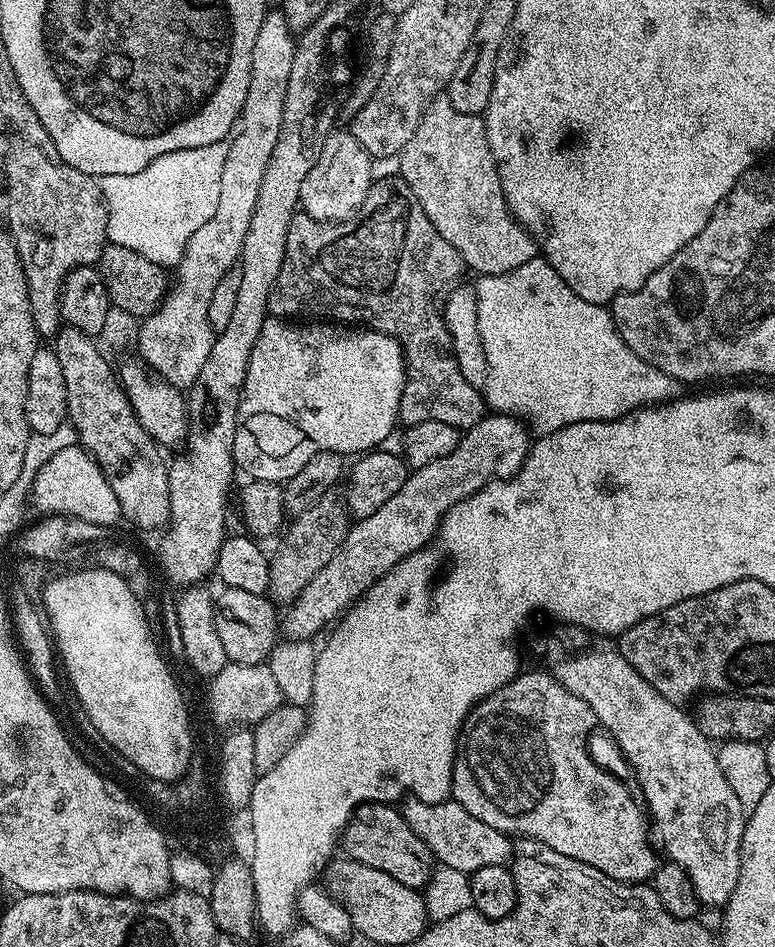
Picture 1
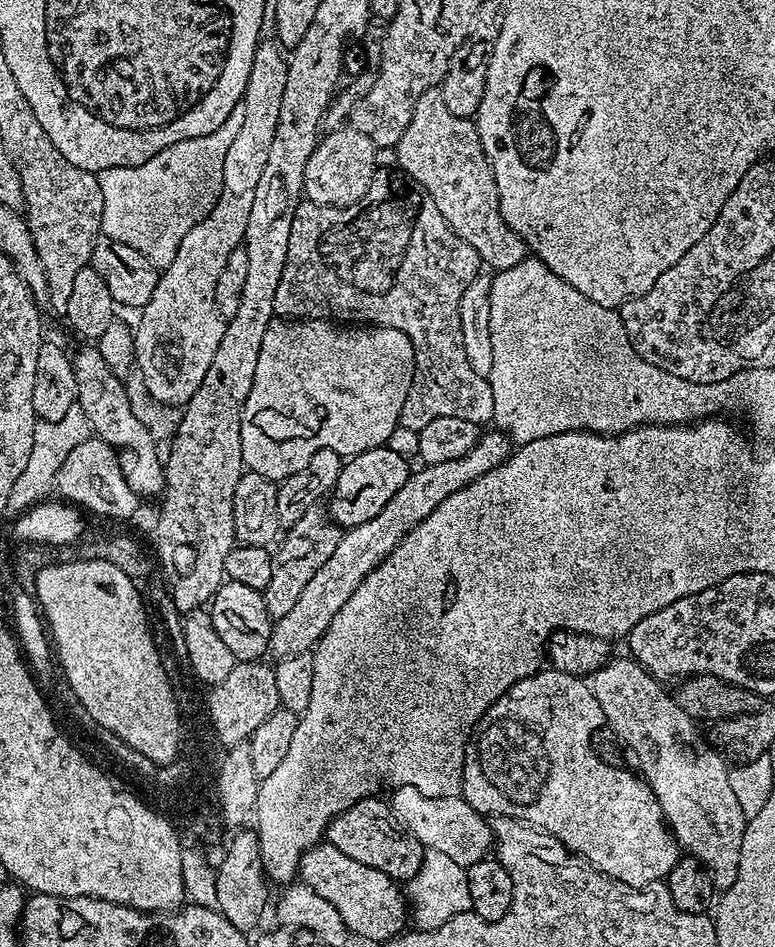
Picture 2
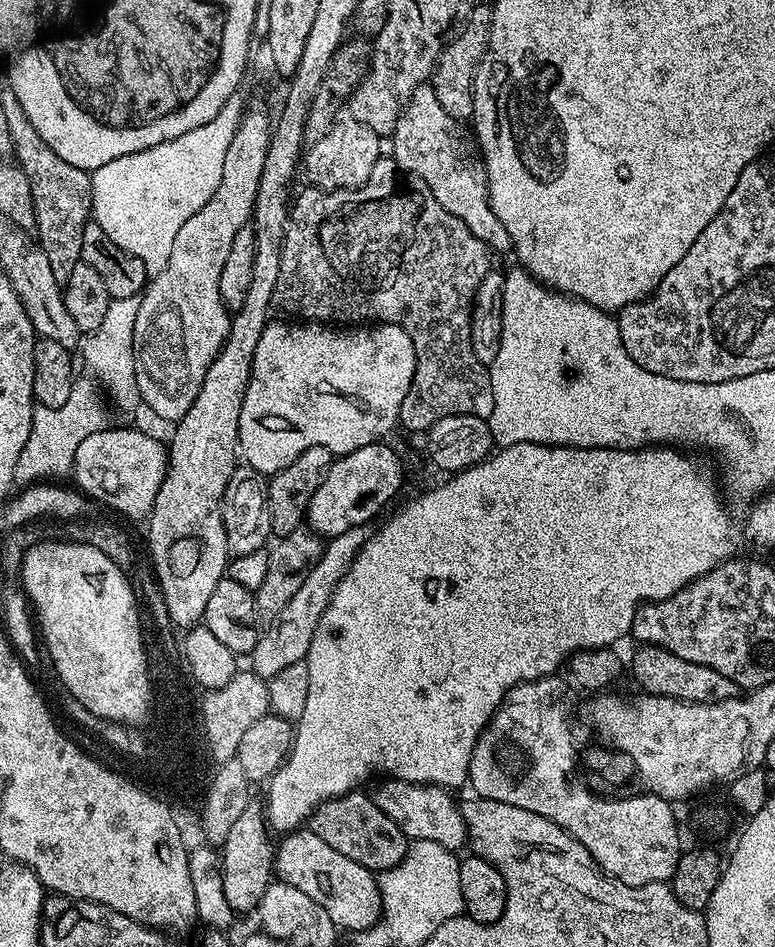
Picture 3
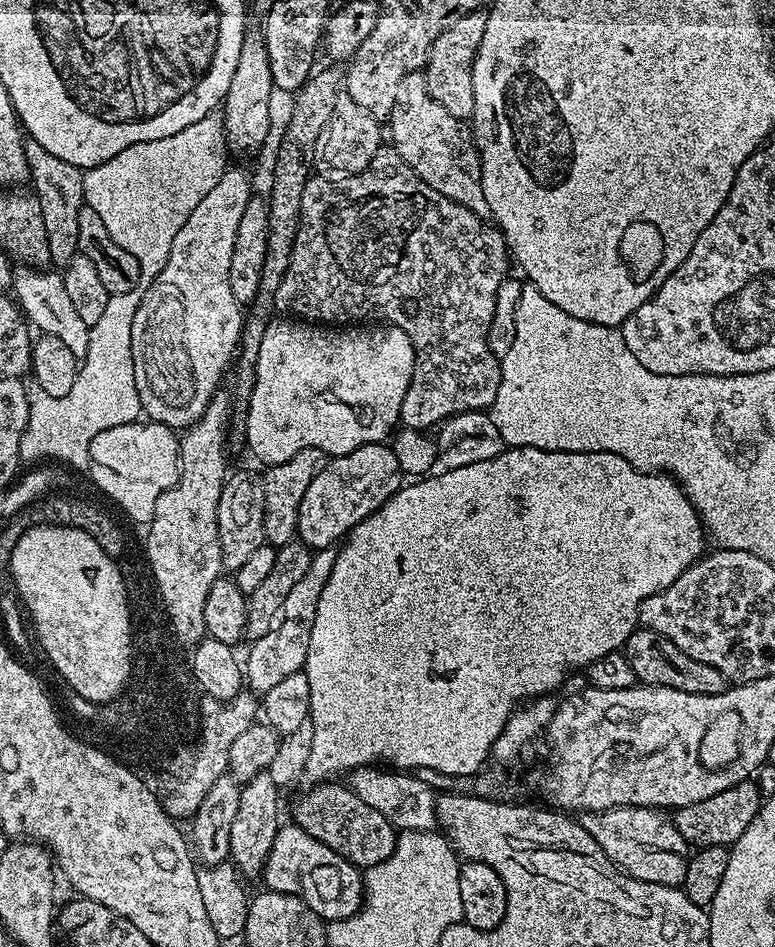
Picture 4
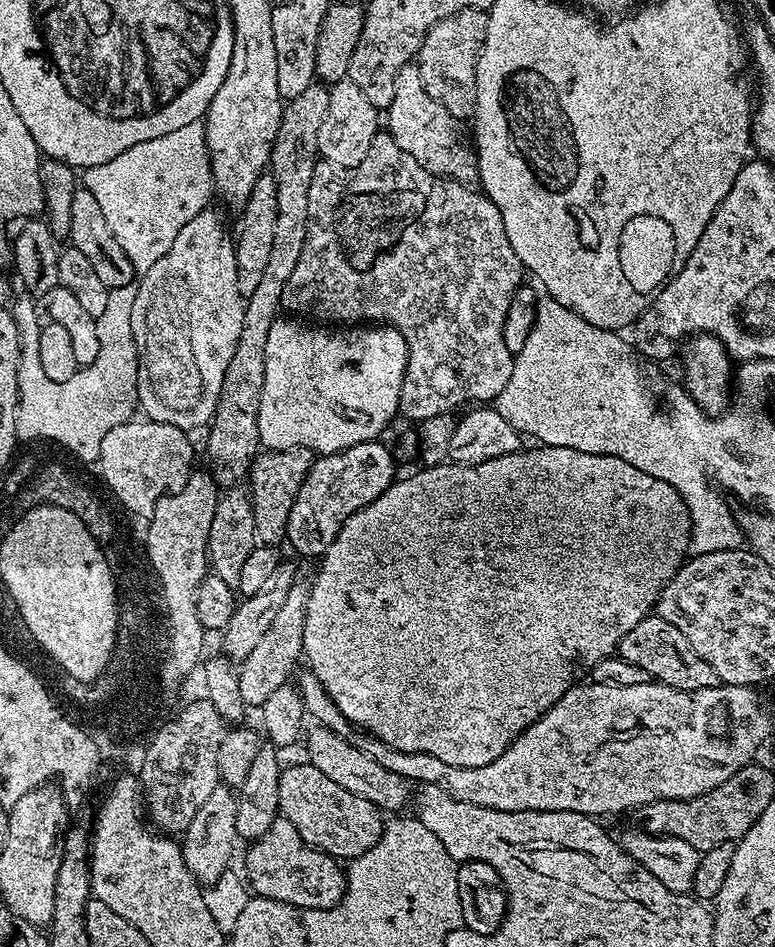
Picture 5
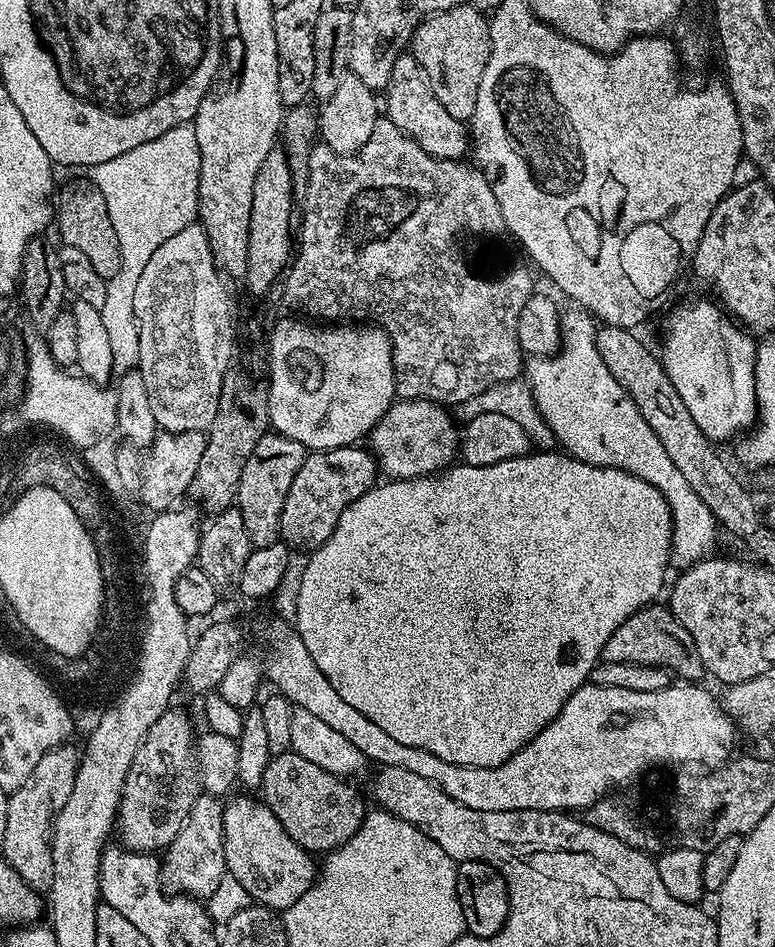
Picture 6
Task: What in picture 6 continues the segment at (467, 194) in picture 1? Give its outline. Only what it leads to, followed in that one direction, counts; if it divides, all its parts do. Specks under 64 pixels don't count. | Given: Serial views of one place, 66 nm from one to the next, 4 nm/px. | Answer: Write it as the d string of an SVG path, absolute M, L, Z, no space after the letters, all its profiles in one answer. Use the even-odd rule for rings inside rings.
M411 54L396 61L394 70L390 74L390 82L386 89L388 95L388 112L386 119L394 122L398 130L402 130L426 154L435 160L458 160L467 157L470 152L470 132L465 121L450 118L450 113L434 98L434 90L430 90L430 82L426 78L426 70L418 66L418 62Z

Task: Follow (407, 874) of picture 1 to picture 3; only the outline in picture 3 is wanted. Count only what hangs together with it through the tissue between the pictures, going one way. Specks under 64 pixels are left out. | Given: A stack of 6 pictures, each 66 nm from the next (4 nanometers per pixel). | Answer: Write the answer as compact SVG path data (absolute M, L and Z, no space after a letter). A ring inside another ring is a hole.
M353 790L346 796L334 796L322 802L312 811L310 831L318 834L322 842L329 844L338 854L346 854L346 858L354 858L362 866L366 866L377 874L388 868L398 866L408 852L409 839L404 832L372 801L371 795L363 791Z

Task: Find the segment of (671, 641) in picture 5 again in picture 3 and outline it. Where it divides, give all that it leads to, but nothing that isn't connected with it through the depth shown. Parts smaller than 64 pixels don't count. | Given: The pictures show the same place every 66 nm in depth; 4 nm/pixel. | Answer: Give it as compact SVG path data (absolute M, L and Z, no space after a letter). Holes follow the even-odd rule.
M640 644L632 656L632 676L641 684L643 691L650 696L665 696L681 700L687 704L714 704L735 700L742 689L726 674L718 674L710 666L702 666L698 662L686 662L676 654L659 648L653 644Z

